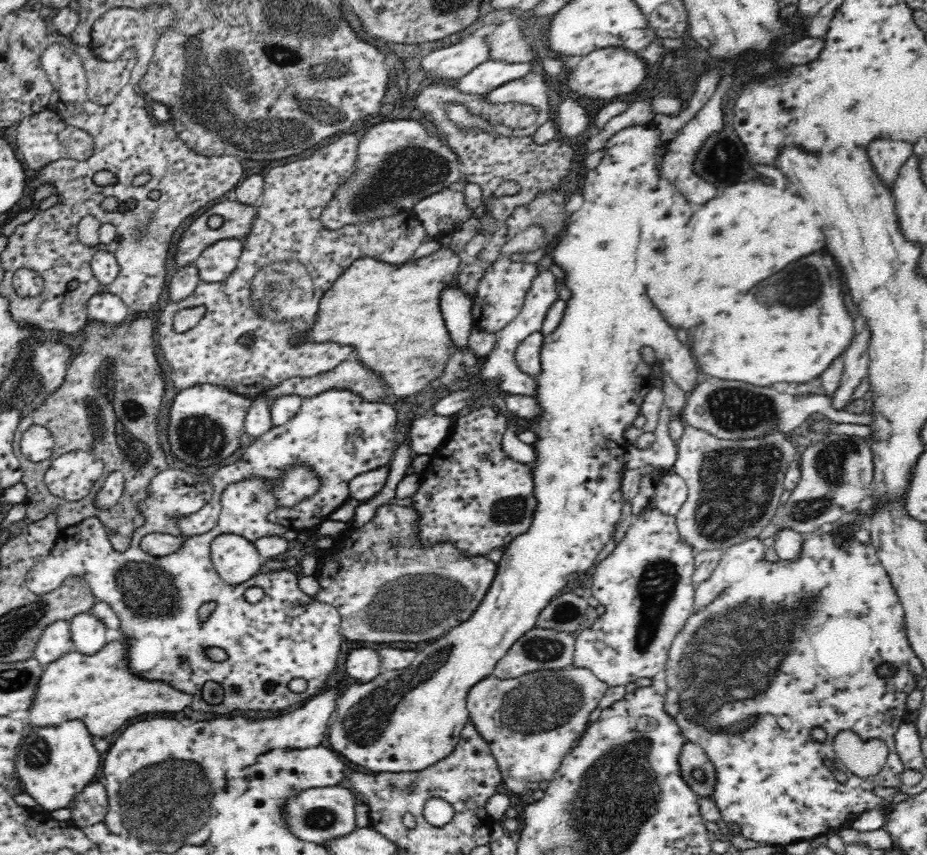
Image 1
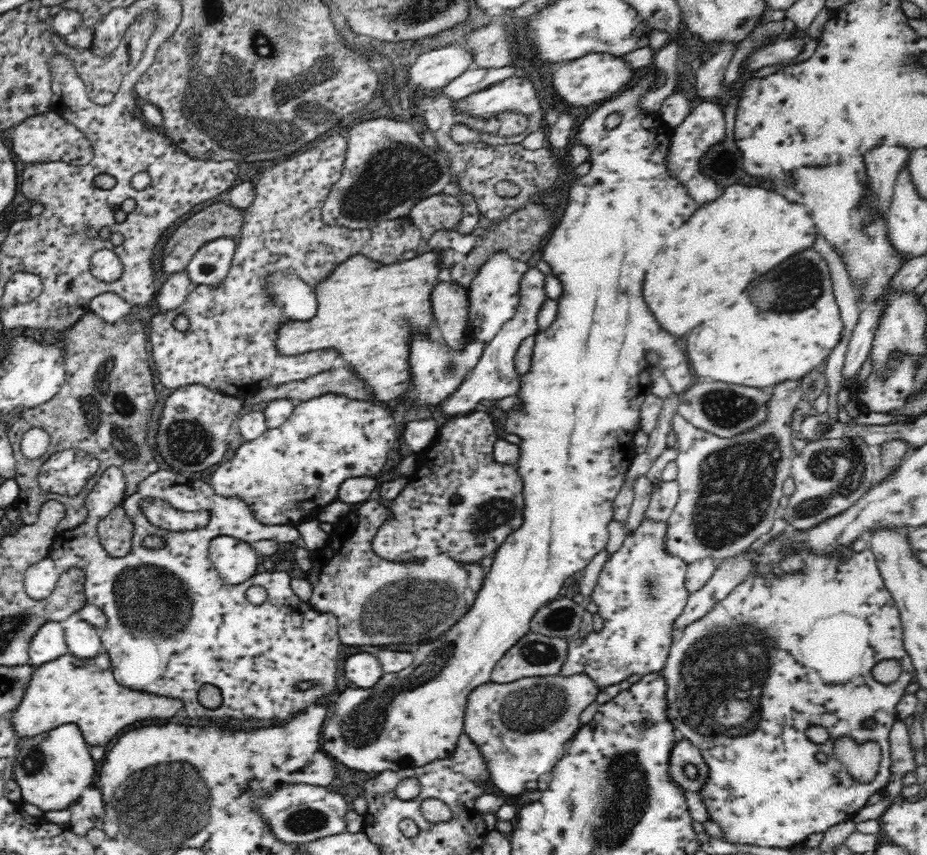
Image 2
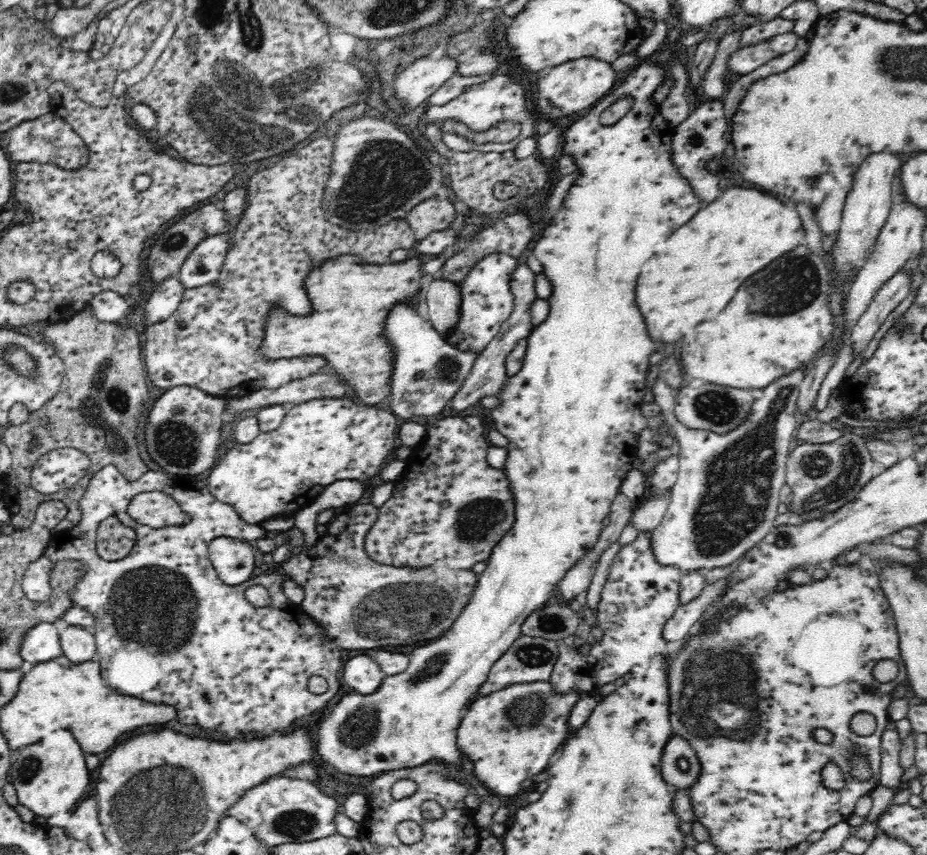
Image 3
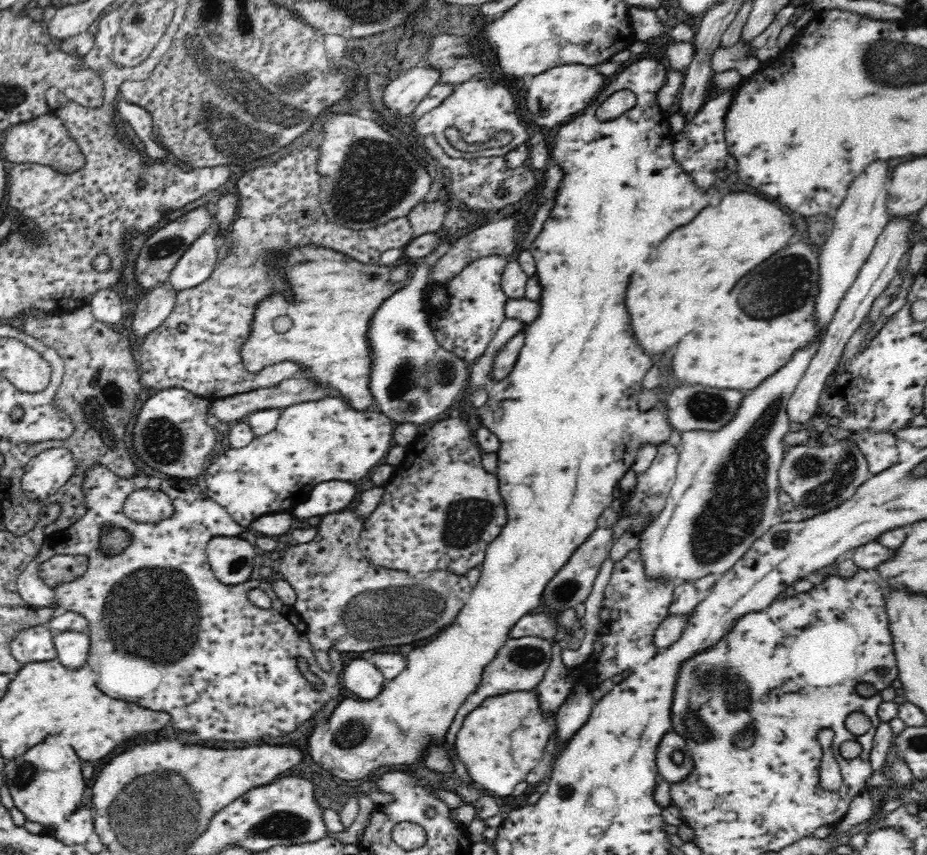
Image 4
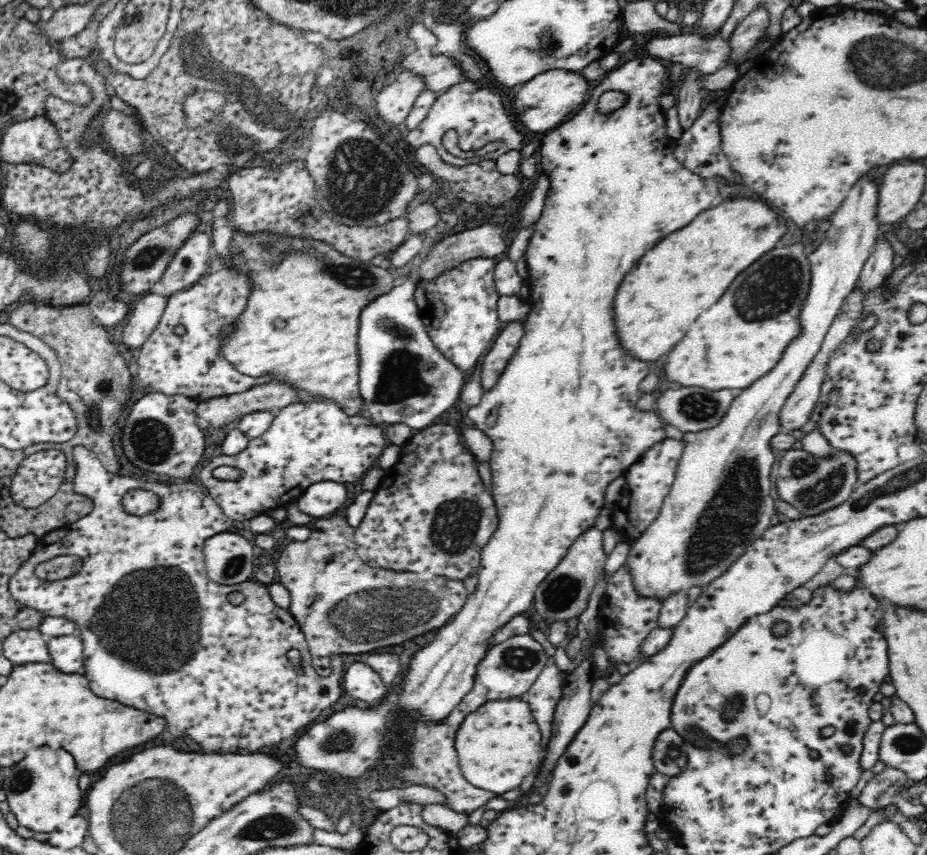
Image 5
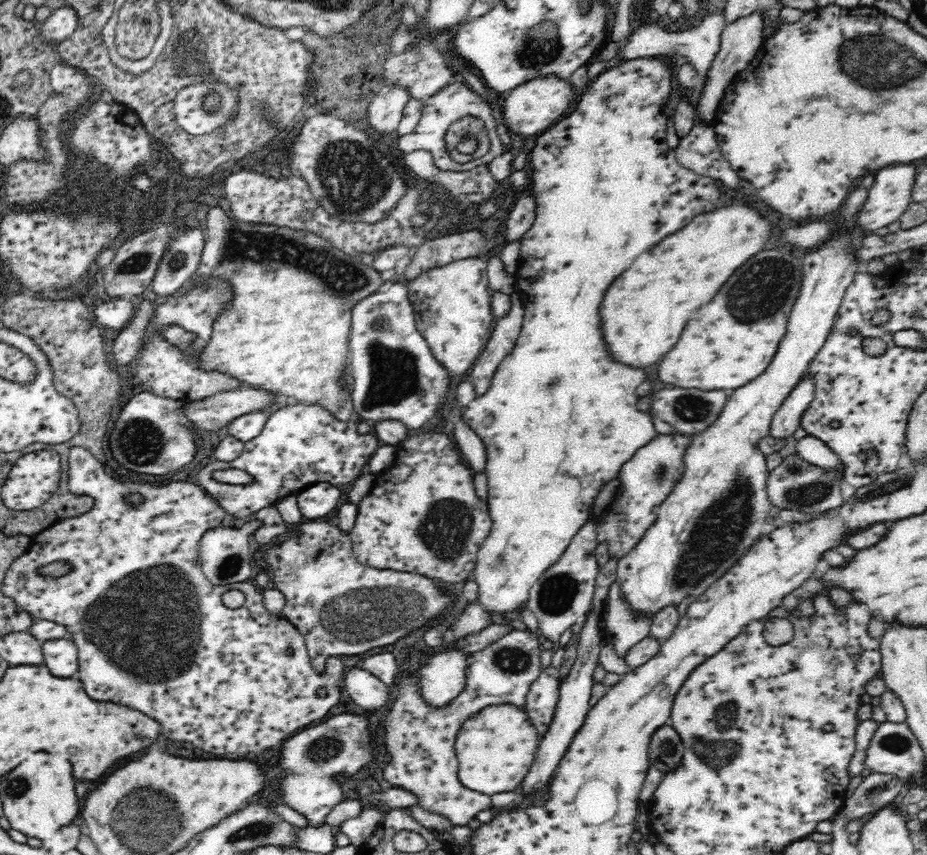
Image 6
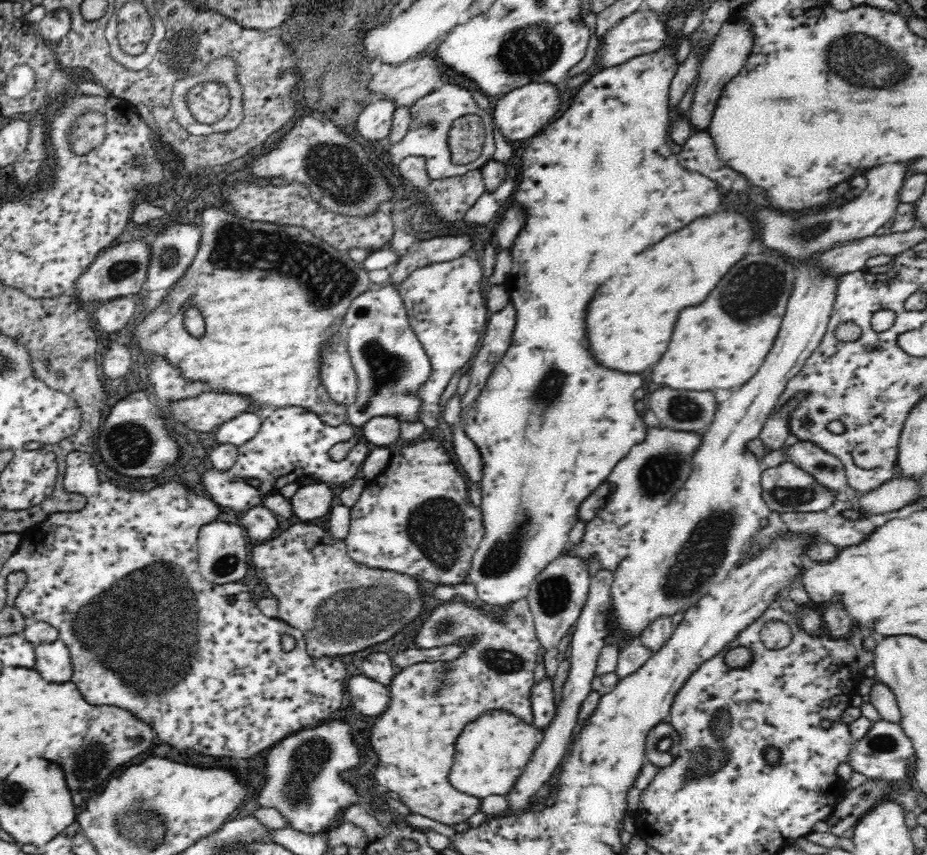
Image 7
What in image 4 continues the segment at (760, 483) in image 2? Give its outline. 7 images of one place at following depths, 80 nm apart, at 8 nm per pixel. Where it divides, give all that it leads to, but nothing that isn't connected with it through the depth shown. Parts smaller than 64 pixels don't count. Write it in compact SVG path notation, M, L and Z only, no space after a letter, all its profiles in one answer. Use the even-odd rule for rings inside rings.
M814 342L807 349L800 350L783 369L776 372L776 376L768 378L762 385L752 390L744 398L736 414L737 418L723 430L680 432L680 444L677 447L679 462L674 487L664 508L640 536L639 546L644 564L652 577L663 575L680 582L696 581L709 574L720 576L744 558L756 540L766 534L772 526L782 522L776 510L780 509L779 470L786 455L786 444L782 444L782 440L786 438L786 434L790 434L793 427L791 415L788 414L788 402L817 348L818 342Z

